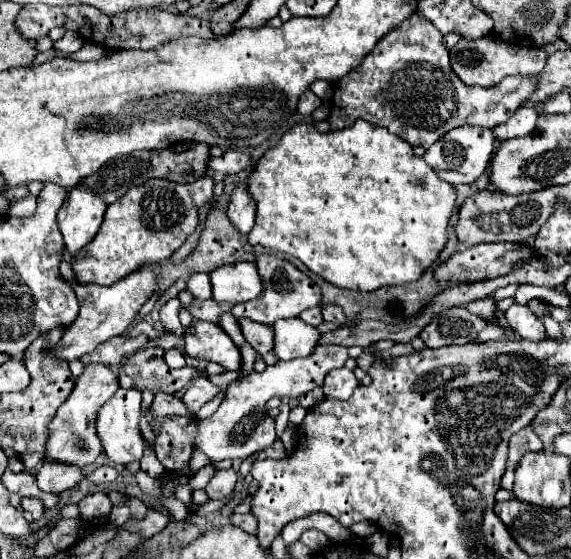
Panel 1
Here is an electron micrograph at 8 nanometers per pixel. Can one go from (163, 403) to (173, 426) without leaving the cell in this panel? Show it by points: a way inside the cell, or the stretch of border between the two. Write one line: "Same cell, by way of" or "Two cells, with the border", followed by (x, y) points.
Two cells, with the border (157, 435), (160, 434), (162, 425), (164, 424), (164, 419), (166, 419), (167, 416), (191, 416)

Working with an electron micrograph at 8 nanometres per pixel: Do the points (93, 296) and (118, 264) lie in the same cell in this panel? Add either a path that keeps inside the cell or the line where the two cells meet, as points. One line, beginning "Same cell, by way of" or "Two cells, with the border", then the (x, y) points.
Two cells, with the border (78, 283), (109, 287), (118, 281), (124, 280), (124, 277), (128, 277), (128, 275), (139, 271), (146, 265), (160, 267)

